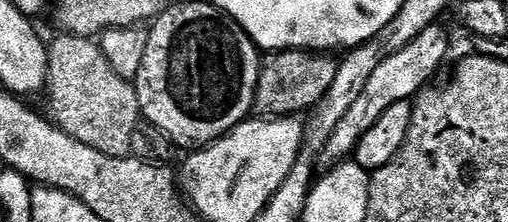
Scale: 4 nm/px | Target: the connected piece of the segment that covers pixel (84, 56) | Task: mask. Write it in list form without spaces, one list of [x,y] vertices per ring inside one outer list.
[[[59,36],[55,43],[50,43],[47,52],[47,85],[45,87],[45,94],[51,97],[51,114],[54,125],[63,130],[73,140],[81,144],[93,148],[97,152],[101,152],[110,158],[125,158],[131,154],[131,137],[136,128],[141,125],[141,111],[139,109],[139,92],[128,79],[117,76],[117,72],[113,72],[113,68],[109,68],[109,60],[105,60],[105,56],[101,52],[98,41],[89,38],[77,38],[74,36]]]

